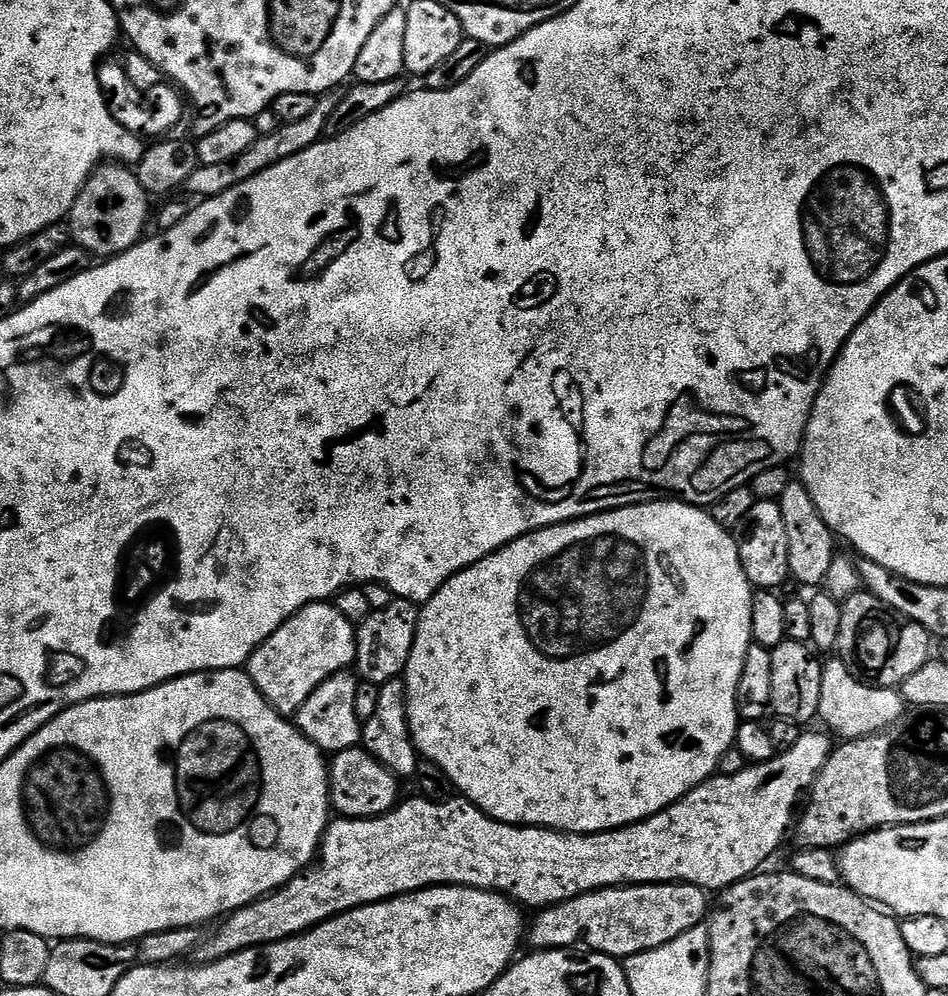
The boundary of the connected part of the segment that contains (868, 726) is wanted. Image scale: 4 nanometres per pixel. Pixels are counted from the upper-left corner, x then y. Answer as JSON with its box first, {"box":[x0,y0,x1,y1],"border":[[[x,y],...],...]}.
{"box":[818,658,906,741],"border":[[[839,658],[825,659],[823,665],[824,677],[818,720],[819,723],[825,724],[823,727],[829,733],[837,732],[838,735],[844,736],[840,738],[845,741],[861,740],[864,736],[887,733],[905,719],[906,705],[897,689],[874,688],[870,684],[863,683],[848,671],[843,660]]]}

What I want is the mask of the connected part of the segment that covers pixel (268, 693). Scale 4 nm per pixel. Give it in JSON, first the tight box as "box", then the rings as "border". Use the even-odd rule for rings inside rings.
{"box":[246,603,356,714],"border":[[[331,603],[308,604],[283,624],[249,658],[246,671],[264,699],[281,714],[294,714],[330,678],[356,663],[356,628]]]}

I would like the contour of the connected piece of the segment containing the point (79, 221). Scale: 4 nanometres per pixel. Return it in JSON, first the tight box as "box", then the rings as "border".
{"box":[68,162,150,258],"border":[[[106,162],[100,165],[93,173],[91,178],[84,184],[84,188],[81,190],[78,198],[75,200],[75,204],[72,207],[71,211],[68,215],[68,225],[69,225],[69,232],[72,235],[72,241],[77,247],[81,247],[87,252],[89,255],[92,255],[96,258],[111,258],[116,255],[120,255],[121,253],[125,252],[126,249],[130,249],[136,243],[139,243],[141,238],[143,237],[143,230],[146,226],[146,222],[150,220],[150,212],[148,216],[148,203],[150,203],[150,197],[146,192],[145,188],[138,182],[138,178],[135,174],[133,169],[126,167],[118,162]]]}

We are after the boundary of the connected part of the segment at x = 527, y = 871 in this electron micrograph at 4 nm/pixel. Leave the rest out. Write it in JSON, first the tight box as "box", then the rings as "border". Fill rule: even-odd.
{"box":[195,731,834,964],"border":[[[805,731],[794,746],[783,749],[773,760],[752,764],[733,776],[717,774],[649,820],[609,832],[558,832],[555,828],[503,824],[463,798],[443,802],[405,799],[384,816],[369,820],[333,819],[320,842],[318,862],[299,872],[289,884],[269,892],[264,899],[255,900],[231,913],[219,925],[221,928],[196,949],[195,959],[198,958],[200,964],[213,964],[235,952],[264,948],[267,944],[277,944],[308,932],[343,912],[405,896],[408,892],[421,892],[424,888],[451,886],[502,892],[517,905],[535,910],[551,908],[553,904],[573,900],[599,888],[619,888],[630,884],[693,884],[705,890],[729,888],[748,876],[757,875],[767,865],[764,863],[783,846],[784,839],[787,836],[789,839],[797,815],[796,803],[800,795],[802,800],[805,794],[811,793],[816,774],[822,770],[834,747],[833,741],[828,741],[829,737],[820,732]]]}

